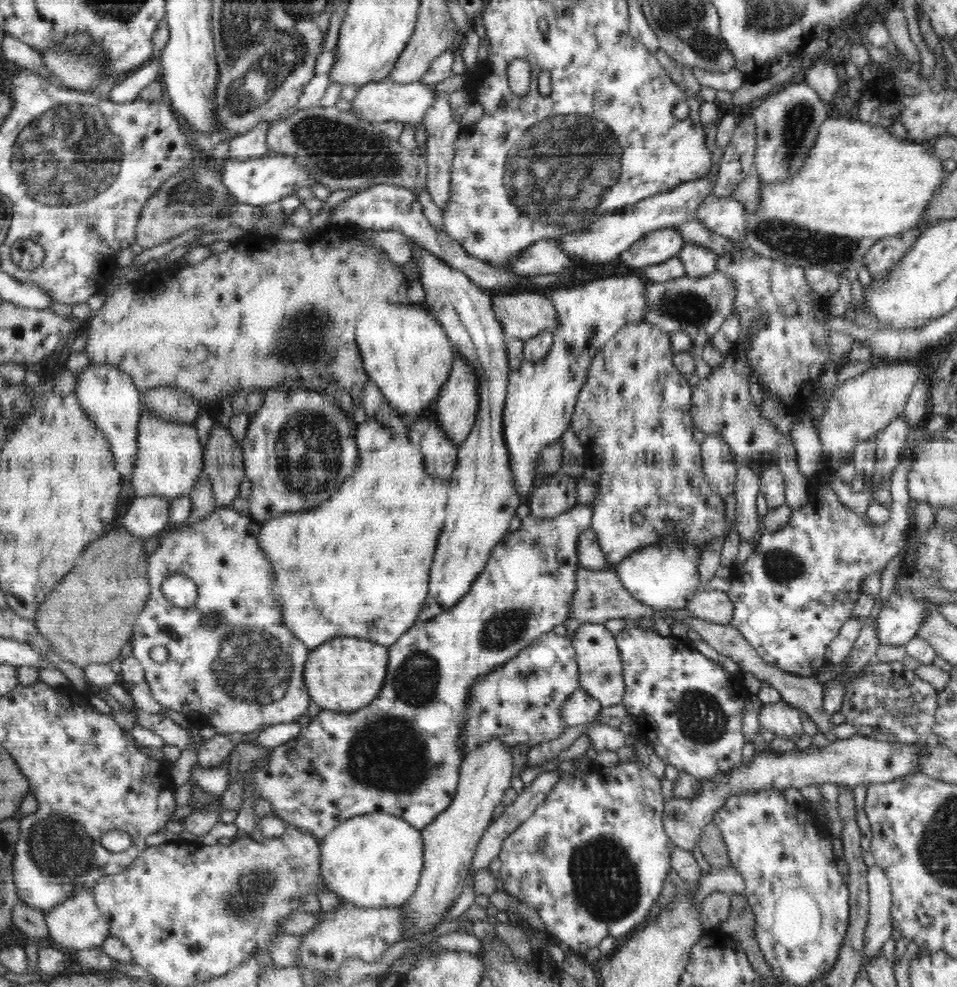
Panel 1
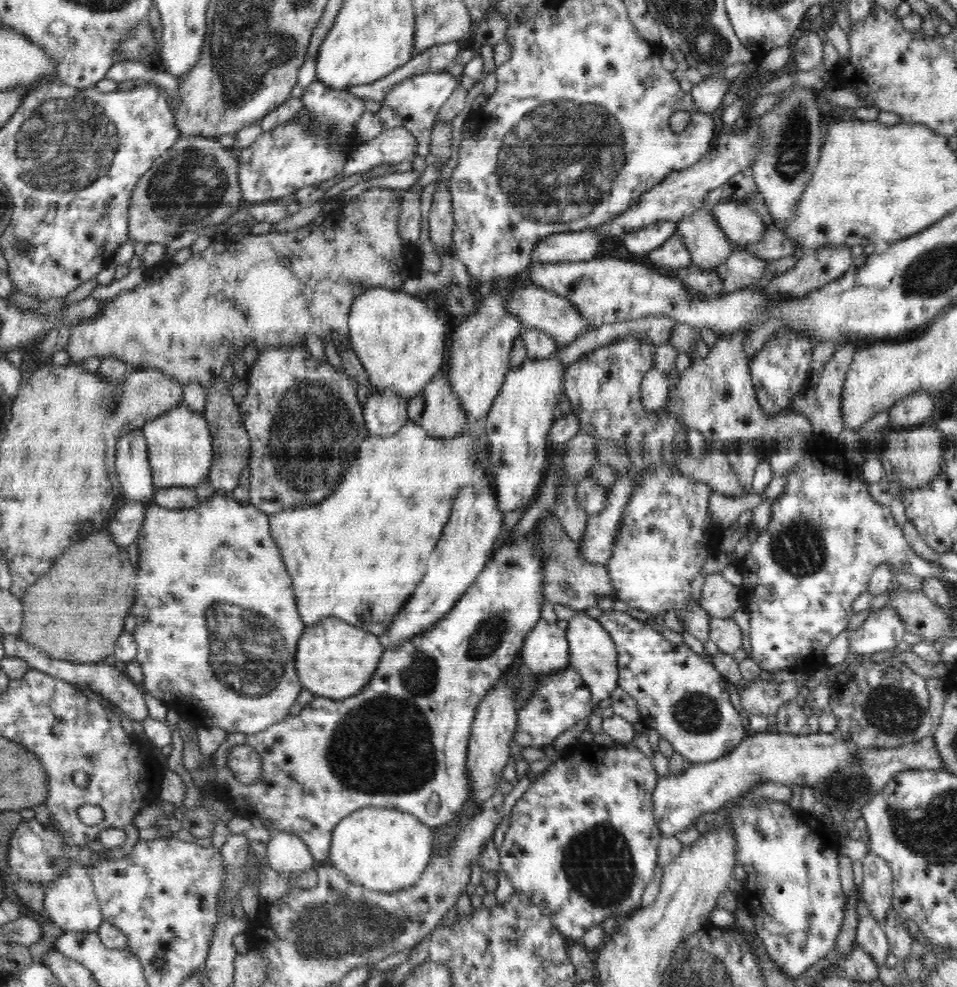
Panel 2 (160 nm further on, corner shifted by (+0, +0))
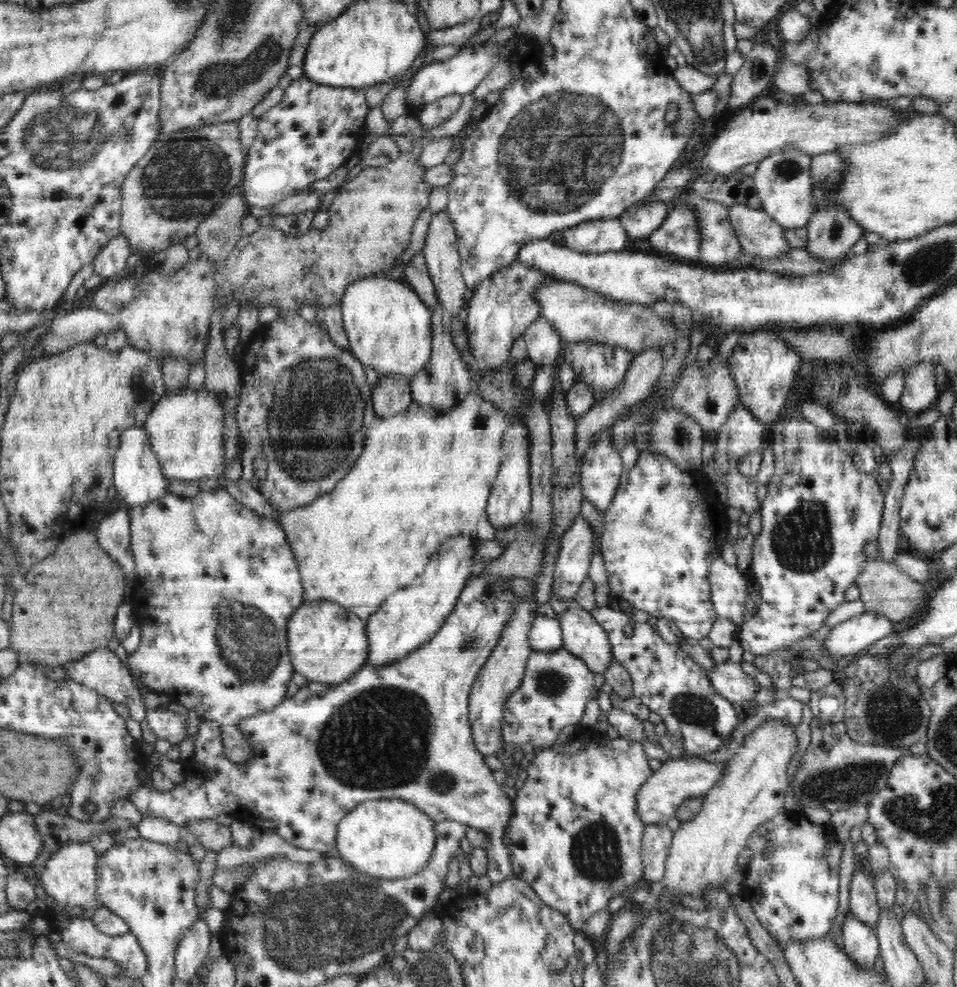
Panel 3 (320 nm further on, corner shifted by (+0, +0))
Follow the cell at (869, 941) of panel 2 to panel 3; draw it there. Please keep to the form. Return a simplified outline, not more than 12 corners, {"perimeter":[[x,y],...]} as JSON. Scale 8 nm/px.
{"perimeter":[[855,870],[850,912],[877,927],[880,907],[872,875]]}

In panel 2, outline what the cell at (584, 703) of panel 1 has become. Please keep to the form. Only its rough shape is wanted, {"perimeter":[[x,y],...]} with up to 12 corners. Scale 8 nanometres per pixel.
{"perimeter":[[571,665],[542,676],[513,741],[543,748],[593,712]]}

